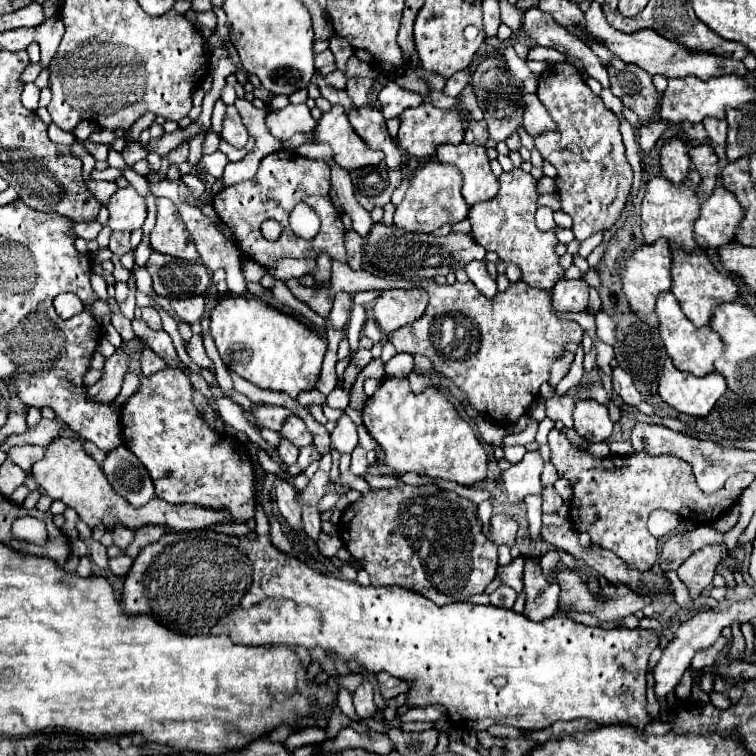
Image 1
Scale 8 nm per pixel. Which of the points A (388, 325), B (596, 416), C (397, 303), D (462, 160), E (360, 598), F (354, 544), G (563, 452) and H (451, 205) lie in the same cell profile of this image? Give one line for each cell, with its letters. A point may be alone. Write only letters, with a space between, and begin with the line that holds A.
A C
B
D
E
F
G
H

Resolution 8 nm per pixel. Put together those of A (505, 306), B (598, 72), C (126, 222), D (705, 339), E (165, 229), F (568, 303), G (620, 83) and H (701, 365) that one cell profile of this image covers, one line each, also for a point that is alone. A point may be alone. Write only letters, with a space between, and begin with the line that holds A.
A
B
C
D H
E
F
G

